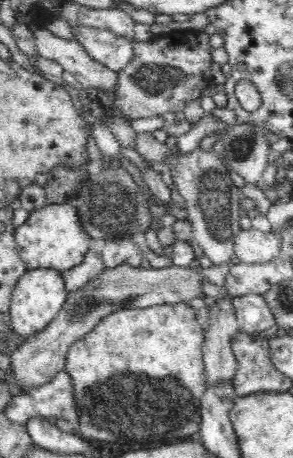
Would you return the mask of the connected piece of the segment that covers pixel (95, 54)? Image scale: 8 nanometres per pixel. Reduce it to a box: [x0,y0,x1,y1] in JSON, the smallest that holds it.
[72,25,134,73]

